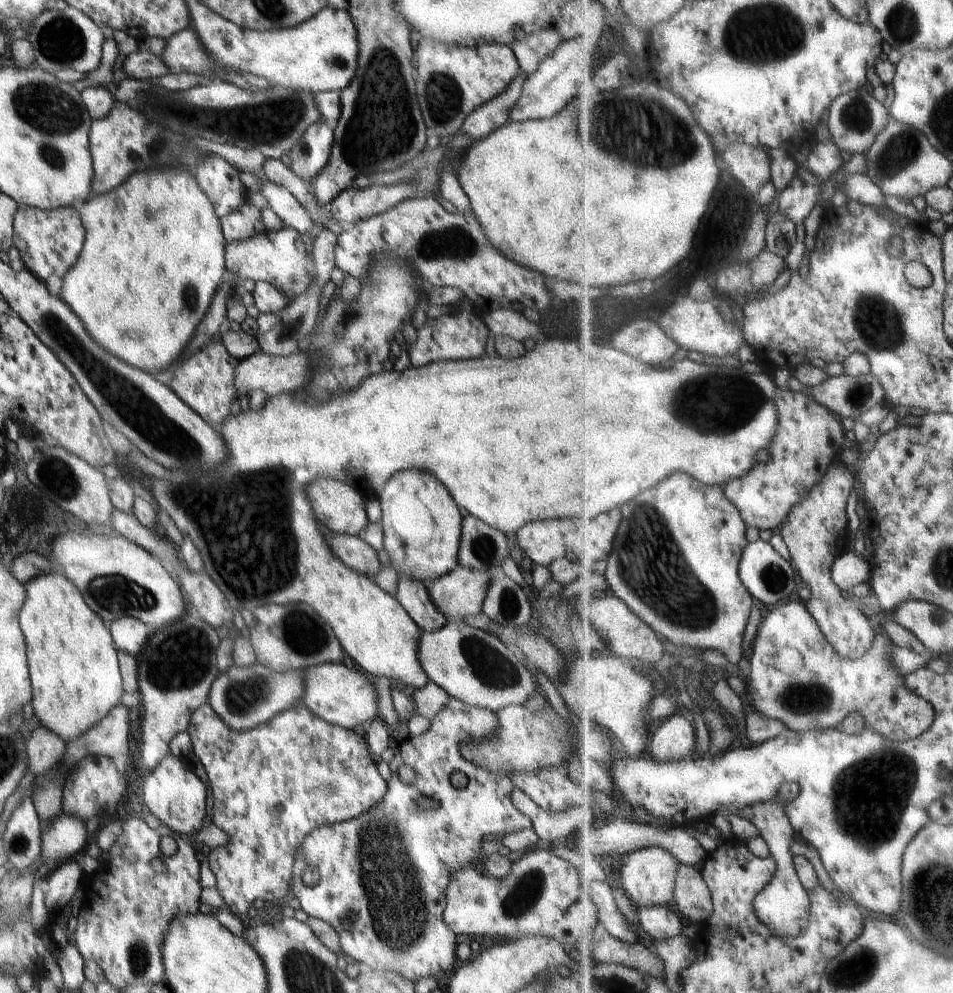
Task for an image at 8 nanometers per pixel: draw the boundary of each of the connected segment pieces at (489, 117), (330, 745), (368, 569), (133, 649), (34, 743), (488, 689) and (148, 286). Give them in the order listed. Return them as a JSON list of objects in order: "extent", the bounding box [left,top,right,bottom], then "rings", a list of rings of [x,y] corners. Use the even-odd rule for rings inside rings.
[{"extent":[460,72,526,142],"rings":[[[520,72],[517,77],[513,78],[513,82],[504,89],[504,92],[474,109],[465,118],[460,131],[471,136],[474,142],[482,140],[482,138],[509,122],[508,115],[518,98],[521,97],[521,87],[525,78],[526,74]]]},{"extent":[187,703,387,915],"rings":[[[206,703],[199,709],[196,709],[190,717],[187,728],[190,734],[190,740],[193,746],[193,754],[196,755],[203,764],[208,775],[208,784],[212,792],[212,824],[223,830],[227,834],[226,845],[211,850],[208,856],[209,867],[215,878],[215,889],[222,896],[225,906],[235,915],[244,914],[252,906],[256,898],[261,898],[264,902],[274,902],[284,898],[291,891],[291,882],[293,877],[292,862],[296,850],[302,846],[304,839],[314,830],[324,825],[331,825],[342,821],[347,821],[364,813],[370,807],[377,805],[387,793],[387,782],[382,779],[378,773],[376,761],[370,756],[367,742],[353,730],[331,725],[319,716],[316,716],[304,704],[296,707],[290,707],[280,714],[273,716],[268,722],[262,723],[253,729],[247,731],[229,730],[227,724],[222,722],[211,706]]]},{"extent":[325,530,382,578],"rings":[[[325,530],[325,539],[334,556],[361,575],[374,578],[382,568],[377,552],[362,536],[341,535]]]},{"extent":[108,618,148,656],"rings":[[[122,618],[108,625],[117,650],[136,656],[148,640],[148,625],[134,618]]]},{"extent":[27,726,66,780],"rings":[[[41,726],[27,733],[27,780],[40,776],[62,762],[66,743],[46,727]]]},{"extent":[418,619,536,713],"rings":[[[448,619],[446,626],[434,632],[422,631],[419,634],[418,662],[430,681],[443,688],[452,699],[478,708],[497,713],[508,705],[523,705],[531,694],[536,692],[532,674],[520,660],[497,636],[479,629],[474,623],[464,620]]]},{"extent":[60,165,228,379],"rings":[[[176,165],[176,168],[164,168],[164,170],[152,169],[146,170],[146,172],[134,172],[126,178],[126,182],[117,186],[116,190],[90,196],[83,201],[74,201],[72,206],[80,215],[85,230],[85,241],[77,262],[62,278],[63,288],[60,298],[80,317],[85,329],[88,330],[97,345],[108,350],[110,354],[114,354],[114,357],[118,356],[126,364],[137,369],[140,368],[140,370],[152,374],[156,378],[165,379],[169,375],[169,373],[166,374],[166,370],[180,358],[182,349],[185,349],[186,343],[193,337],[199,322],[206,314],[216,289],[226,280],[228,272],[225,267],[226,240],[221,229],[219,216],[215,213],[206,194],[202,192],[193,173],[184,165]]]}]

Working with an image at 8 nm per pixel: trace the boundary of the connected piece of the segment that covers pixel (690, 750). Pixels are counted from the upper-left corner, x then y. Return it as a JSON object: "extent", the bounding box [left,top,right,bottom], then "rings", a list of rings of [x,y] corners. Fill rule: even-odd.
{"extent":[649,712,696,761],"rings":[[[684,712],[659,723],[653,733],[649,751],[654,759],[680,761],[694,756],[696,727]]]}

